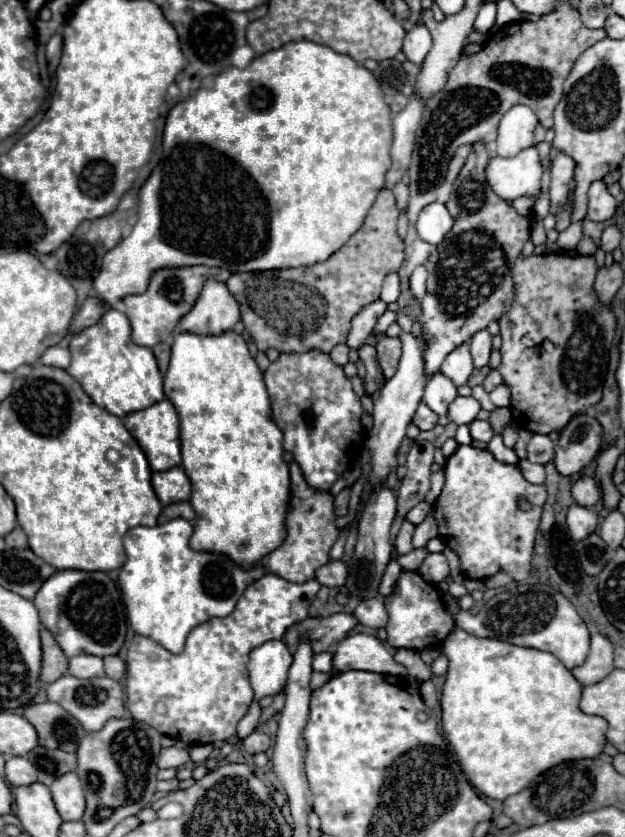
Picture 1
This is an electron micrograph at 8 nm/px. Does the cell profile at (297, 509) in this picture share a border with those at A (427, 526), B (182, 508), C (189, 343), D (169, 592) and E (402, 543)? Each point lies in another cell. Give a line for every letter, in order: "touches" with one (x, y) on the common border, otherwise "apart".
A: apart
B: apart
C: touches (283, 517)
D: touches (264, 567)
E: apart

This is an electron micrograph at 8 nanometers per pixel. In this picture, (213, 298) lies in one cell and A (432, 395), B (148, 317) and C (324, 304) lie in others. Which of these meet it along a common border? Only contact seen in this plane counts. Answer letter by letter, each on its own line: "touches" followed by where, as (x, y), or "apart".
A: apart
B: touches (198, 296)
C: touches (234, 298)

